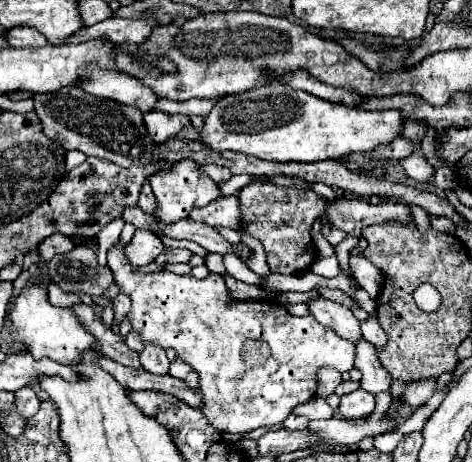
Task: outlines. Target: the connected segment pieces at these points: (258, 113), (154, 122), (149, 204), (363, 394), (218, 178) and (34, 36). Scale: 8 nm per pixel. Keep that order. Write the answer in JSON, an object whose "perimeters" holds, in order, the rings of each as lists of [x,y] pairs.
{"perimeters":[[[[288,85],[254,87],[236,95],[226,95],[204,119],[200,141],[216,151],[238,151],[268,161],[328,161],[350,153],[368,153],[378,145],[390,145],[404,129],[398,109],[364,111],[344,103],[332,103],[308,93],[288,89]]],[[[162,111],[144,113],[144,123],[148,125],[148,133],[152,133],[152,137],[156,137],[156,141],[160,143],[174,139],[182,129],[192,125],[190,117],[186,115],[170,115]]],[[[144,181],[140,189],[138,207],[140,207],[144,213],[152,213],[152,209],[156,209],[156,199],[152,197],[152,189],[150,189],[149,181]]],[[[356,389],[340,397],[340,415],[344,419],[368,417],[372,409],[374,409],[374,395],[364,389]]],[[[202,165],[200,171],[204,175],[208,175],[214,183],[222,183],[222,181],[228,181],[232,177],[230,169],[228,167],[220,167],[220,165]]],[[[20,27],[20,29],[10,29],[6,39],[10,41],[12,47],[44,47],[48,41],[42,33],[38,33],[36,29],[28,29],[28,27]]]]}

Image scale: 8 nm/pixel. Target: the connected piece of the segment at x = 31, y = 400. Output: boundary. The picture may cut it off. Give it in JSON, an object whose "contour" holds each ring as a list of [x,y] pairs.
{"contour":[[[22,387],[22,389],[14,391],[14,407],[16,407],[16,411],[18,411],[22,417],[30,419],[32,415],[38,413],[38,409],[40,409],[40,399],[38,399],[38,395],[34,393],[32,387]]]}

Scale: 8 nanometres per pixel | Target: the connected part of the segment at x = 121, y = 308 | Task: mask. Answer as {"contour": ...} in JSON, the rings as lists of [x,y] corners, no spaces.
{"contour":[[[118,293],[114,297],[114,313],[116,313],[116,319],[122,319],[124,315],[128,315],[130,311],[130,297],[126,293]]]}

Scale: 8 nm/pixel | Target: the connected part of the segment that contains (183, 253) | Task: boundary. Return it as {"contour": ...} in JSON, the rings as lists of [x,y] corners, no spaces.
{"contour":[[[164,249],[160,255],[158,255],[158,259],[156,259],[156,263],[188,263],[190,261],[190,257],[192,257],[192,251],[188,251],[188,249]]]}

